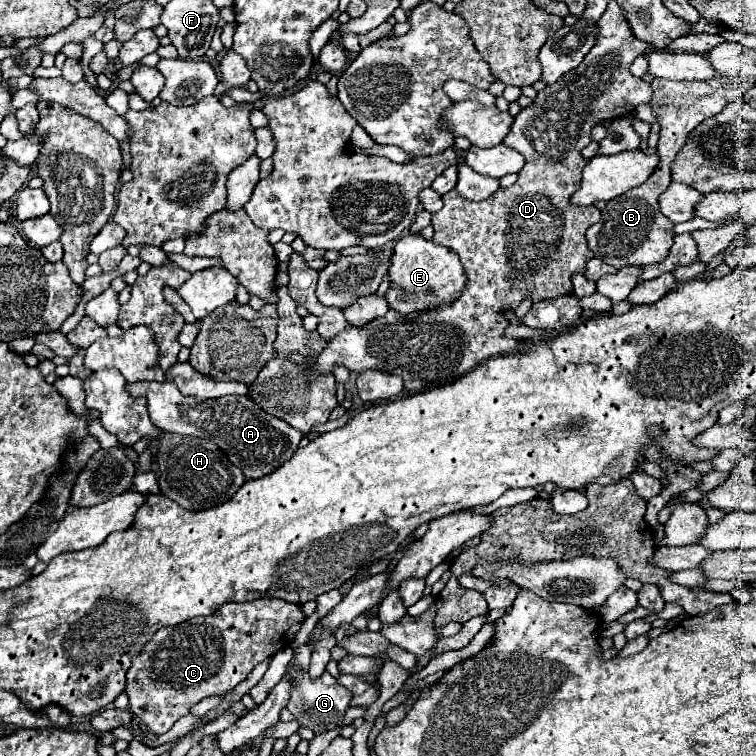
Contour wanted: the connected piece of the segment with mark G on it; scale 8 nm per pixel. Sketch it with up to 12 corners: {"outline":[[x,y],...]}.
{"outline":[[287,665],[287,709],[313,733],[335,729],[351,691],[327,671]]}

